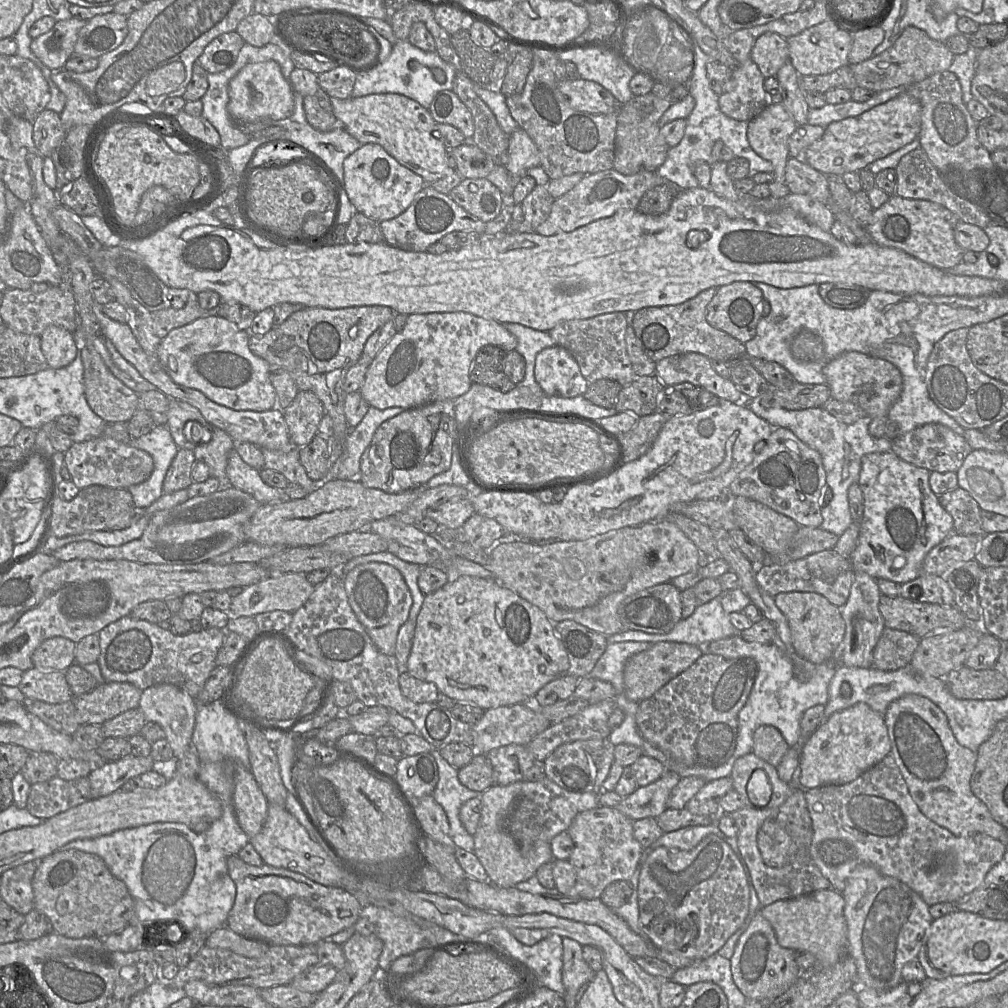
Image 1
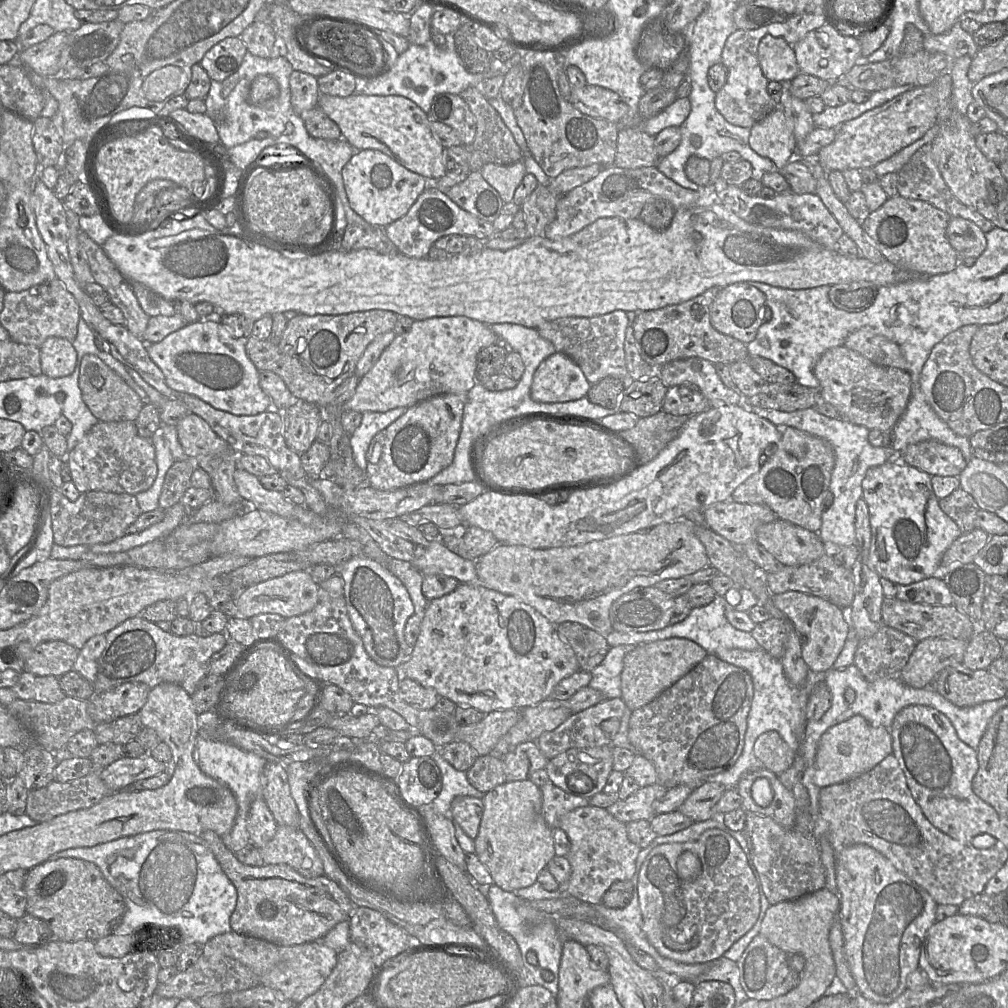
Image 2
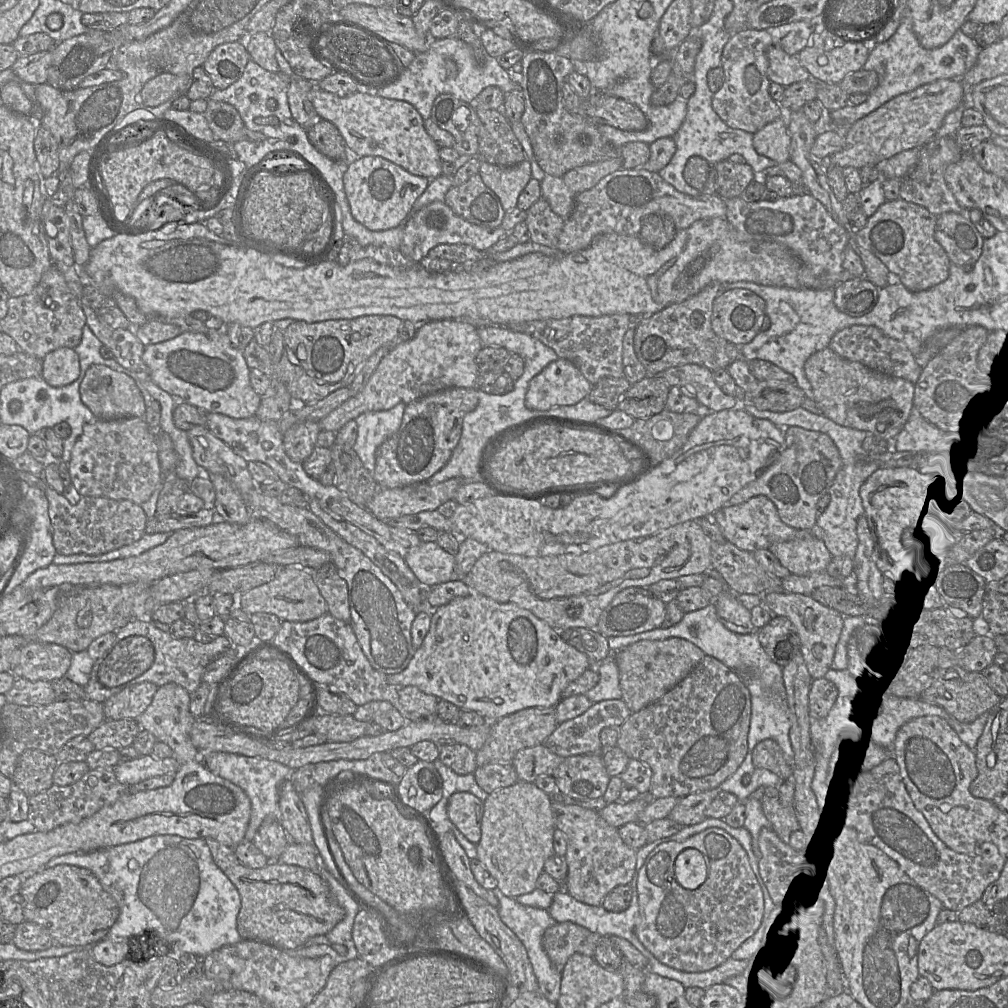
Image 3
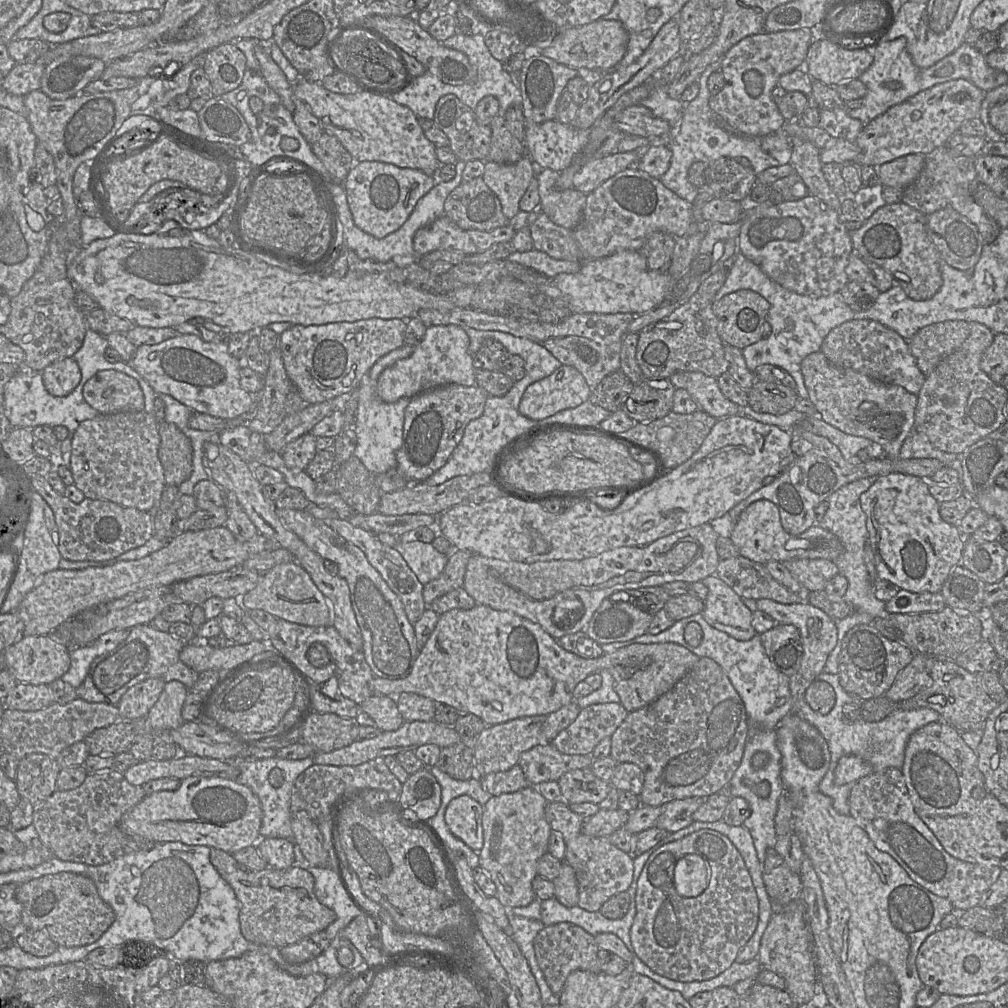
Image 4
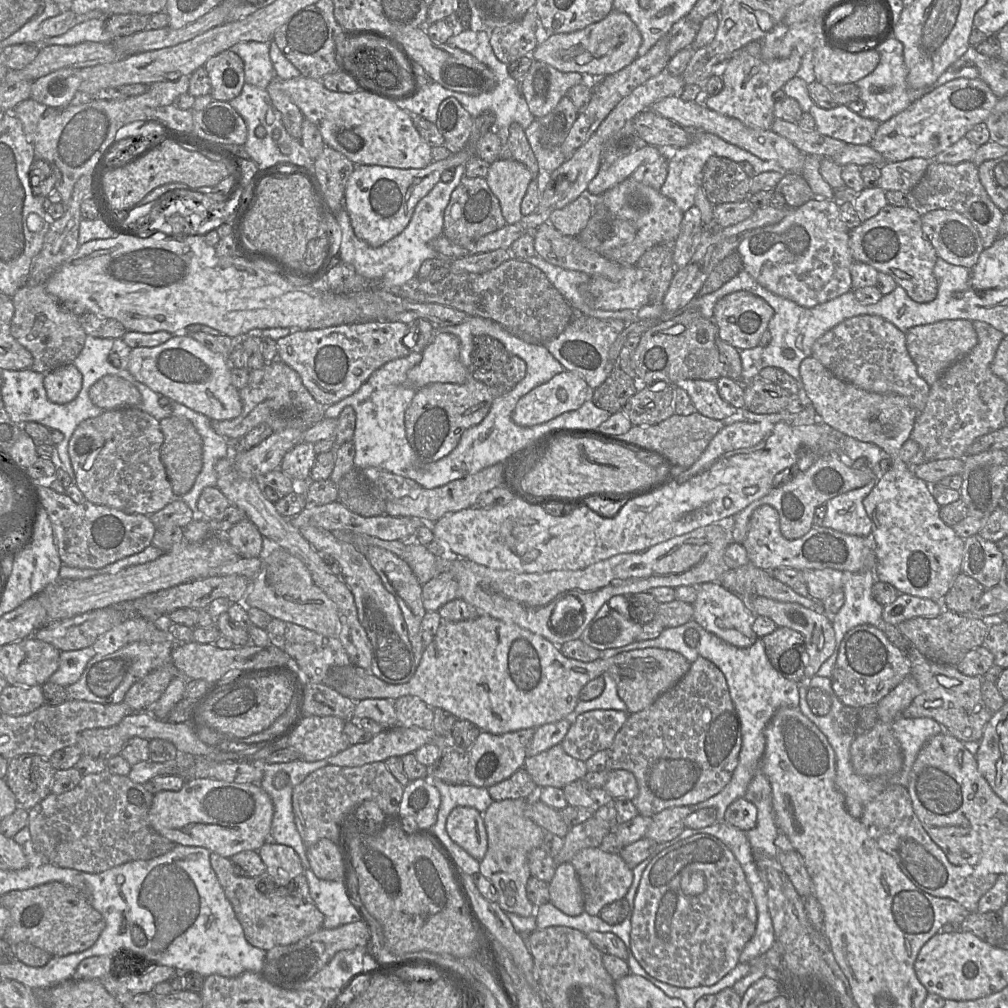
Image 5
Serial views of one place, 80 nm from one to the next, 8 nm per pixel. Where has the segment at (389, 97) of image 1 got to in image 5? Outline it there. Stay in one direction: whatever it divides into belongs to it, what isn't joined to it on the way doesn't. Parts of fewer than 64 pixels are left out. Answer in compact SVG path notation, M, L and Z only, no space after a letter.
M299 76L282 81L282 90L298 106L305 119L319 129L326 146L342 153L355 165L379 165L399 169L421 169L433 162L432 148L421 138L409 114L391 102L360 90L341 93L328 90L321 80Z

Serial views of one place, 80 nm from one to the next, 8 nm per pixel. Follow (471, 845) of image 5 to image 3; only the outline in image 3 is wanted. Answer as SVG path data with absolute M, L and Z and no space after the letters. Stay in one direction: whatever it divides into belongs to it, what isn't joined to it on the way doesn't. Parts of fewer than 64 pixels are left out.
M455 792L447 804L447 814L453 825L473 844L481 838L483 802L468 792Z

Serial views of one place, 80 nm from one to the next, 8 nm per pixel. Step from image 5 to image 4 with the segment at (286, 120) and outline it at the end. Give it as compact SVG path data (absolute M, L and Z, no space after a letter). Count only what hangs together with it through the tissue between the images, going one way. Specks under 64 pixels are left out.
M260 41L255 48L255 57L260 65L260 73L280 98L280 102L291 113L295 110L293 84L290 83L271 56L271 41Z

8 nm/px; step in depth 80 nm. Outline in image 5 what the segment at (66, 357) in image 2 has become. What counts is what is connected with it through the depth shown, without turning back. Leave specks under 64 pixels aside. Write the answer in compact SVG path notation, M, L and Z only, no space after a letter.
M70 363L47 373L44 377L44 388L51 402L67 404L78 396L82 381L82 374L74 363Z

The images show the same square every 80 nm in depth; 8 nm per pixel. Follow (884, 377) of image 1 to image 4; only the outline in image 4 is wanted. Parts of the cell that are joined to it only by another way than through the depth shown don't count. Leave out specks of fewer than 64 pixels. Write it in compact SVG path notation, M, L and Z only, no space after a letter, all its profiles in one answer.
M819 350L801 362L801 372L809 400L822 419L854 436L879 443L890 459L900 458L906 437L914 430L917 396L899 385L886 384L852 369L833 365Z

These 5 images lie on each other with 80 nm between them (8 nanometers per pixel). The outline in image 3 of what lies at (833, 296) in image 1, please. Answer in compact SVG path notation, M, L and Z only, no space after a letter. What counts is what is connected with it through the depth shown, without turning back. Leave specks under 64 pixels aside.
M866 278L849 279L834 288L834 304L847 314L864 315L877 303L879 289Z

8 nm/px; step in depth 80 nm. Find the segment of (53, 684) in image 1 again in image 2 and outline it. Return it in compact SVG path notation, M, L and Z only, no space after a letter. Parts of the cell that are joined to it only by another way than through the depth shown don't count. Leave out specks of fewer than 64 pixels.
M27 671L19 674L17 683L11 688L18 699L53 704L66 697L59 677L37 676Z

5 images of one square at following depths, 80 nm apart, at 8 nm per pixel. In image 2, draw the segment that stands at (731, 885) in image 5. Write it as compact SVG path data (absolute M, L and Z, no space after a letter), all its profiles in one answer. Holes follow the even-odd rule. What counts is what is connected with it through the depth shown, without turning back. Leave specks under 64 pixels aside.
M709 829L705 831L697 840L684 842L684 843L665 843L655 847L647 856L642 864L638 878L638 899L639 907L642 915L642 929L649 941L649 943L661 954L662 956L672 959L677 962L685 964L698 964L707 963L716 960L743 935L745 935L755 924L760 912L760 893L762 891L759 876L754 876L747 862L747 858L743 850L740 848L737 841L731 837L724 830ZM686 851L694 853L701 861L702 871L700 875L694 880L683 880L677 874L677 860L678 857Z

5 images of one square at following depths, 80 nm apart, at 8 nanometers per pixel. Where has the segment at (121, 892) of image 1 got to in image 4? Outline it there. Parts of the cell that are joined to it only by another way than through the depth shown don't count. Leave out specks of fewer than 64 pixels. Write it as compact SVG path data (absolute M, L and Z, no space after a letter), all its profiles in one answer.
M59 872L18 885L23 927L45 931L62 947L79 947L97 941L115 920L115 913L99 895L94 882L80 874Z

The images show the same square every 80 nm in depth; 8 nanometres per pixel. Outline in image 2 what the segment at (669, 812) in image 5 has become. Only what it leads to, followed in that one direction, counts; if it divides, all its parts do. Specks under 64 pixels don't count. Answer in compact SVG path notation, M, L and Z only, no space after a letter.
M707 782L695 789L679 807L685 816L700 823L714 817L714 807L727 788L719 783Z

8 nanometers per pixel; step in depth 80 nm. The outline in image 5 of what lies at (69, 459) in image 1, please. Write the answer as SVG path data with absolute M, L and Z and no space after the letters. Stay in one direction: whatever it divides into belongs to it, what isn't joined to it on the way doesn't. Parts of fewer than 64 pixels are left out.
M138 408L109 410L82 421L68 445L76 486L89 502L127 514L150 516L162 510L175 499L161 461L163 441L160 421Z

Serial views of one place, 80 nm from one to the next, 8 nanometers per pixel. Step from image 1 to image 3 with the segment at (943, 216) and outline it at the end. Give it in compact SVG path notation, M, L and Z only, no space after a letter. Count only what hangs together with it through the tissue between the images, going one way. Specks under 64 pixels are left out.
M901 198L886 200L867 220L864 228L855 233L855 241L879 258L892 273L892 279L900 281L908 290L928 290L949 275L951 261L943 247L935 239L937 216L926 208Z

